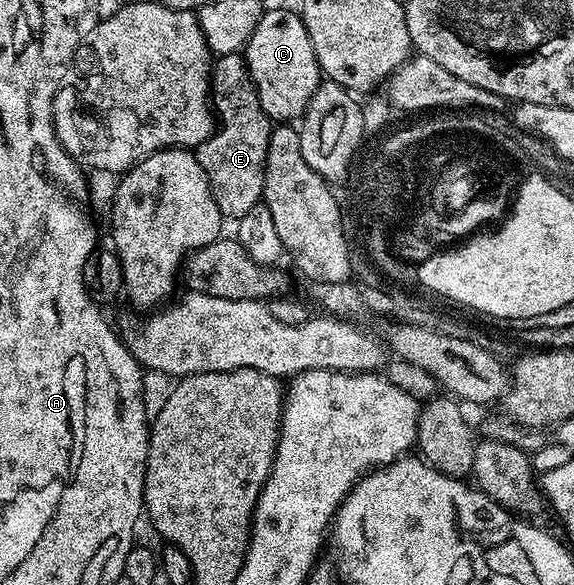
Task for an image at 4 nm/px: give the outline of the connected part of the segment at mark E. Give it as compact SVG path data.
M240 52L220 54L212 62L209 75L211 105L215 110L213 134L195 152L209 180L215 203L222 218L247 215L265 192L265 159L273 125L259 103L255 83Z

